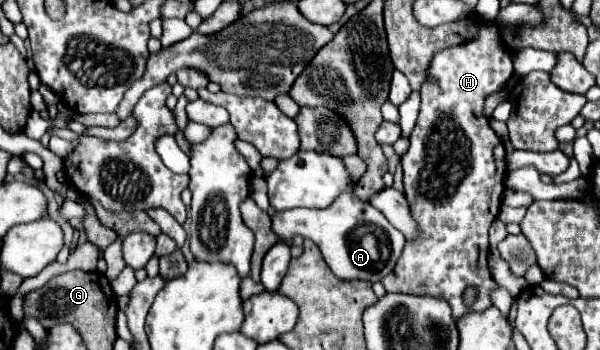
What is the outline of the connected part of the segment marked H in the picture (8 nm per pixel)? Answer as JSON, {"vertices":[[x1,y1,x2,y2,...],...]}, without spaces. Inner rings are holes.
{"vertices":[[484,23,478,31,478,37,470,43,448,47,438,51,430,63,432,75,438,77,436,85,422,85,422,109,416,121,414,131,410,133,410,147,402,155,404,169,404,195,410,205,412,219,416,221,418,235,406,241,404,251,390,275,382,279,386,291,392,293,410,293,410,295,434,295,446,299,452,307,452,319,458,321,470,311,486,311,492,307,490,295,498,287,494,283,486,257,488,257,488,229,500,211,500,197,504,193,504,175,506,175,506,151,502,141,494,135,488,125,488,119,482,113,484,99,490,93,502,91,508,79,512,77,512,61,508,49,498,37,498,29,492,23],[468,285,478,287,478,301,472,307,466,307,462,293]]}

